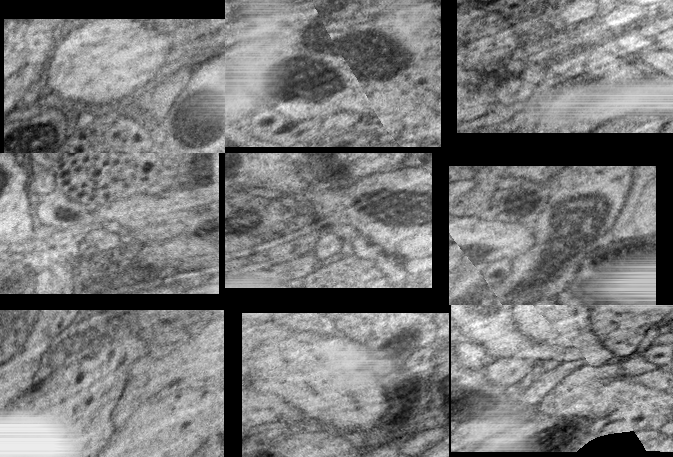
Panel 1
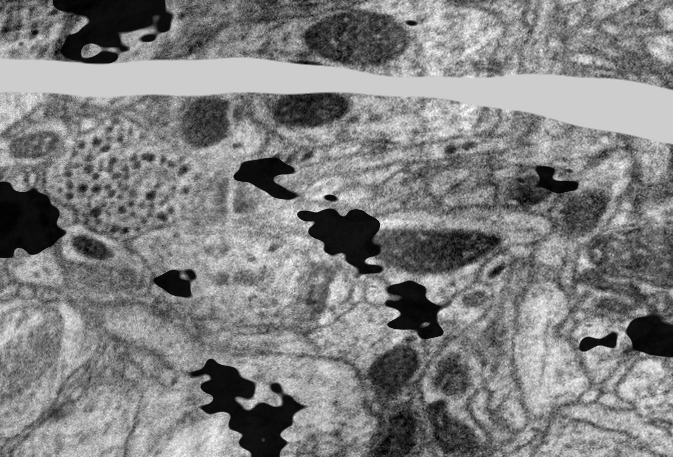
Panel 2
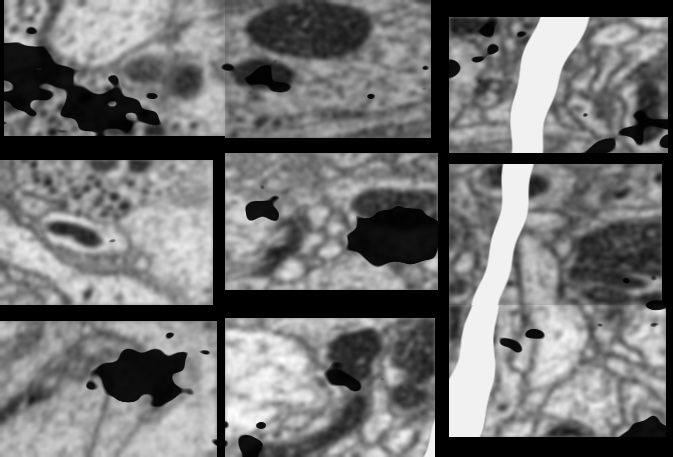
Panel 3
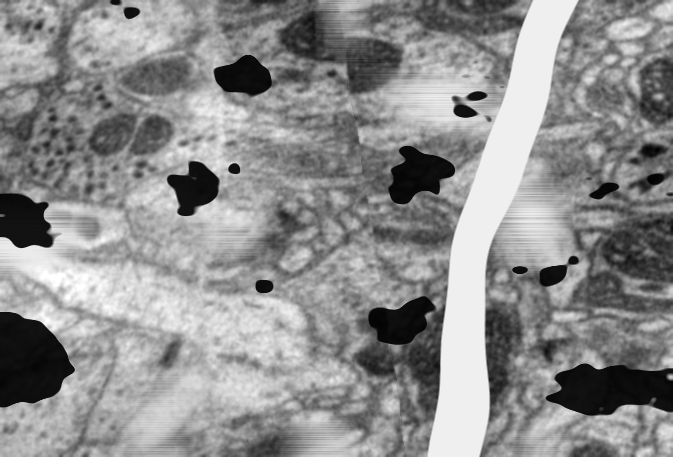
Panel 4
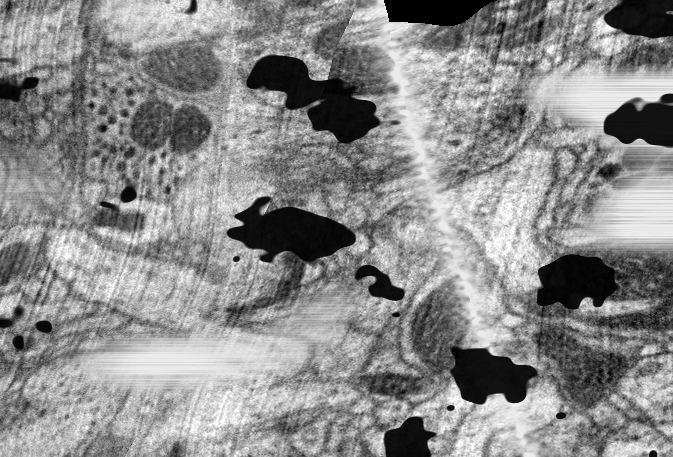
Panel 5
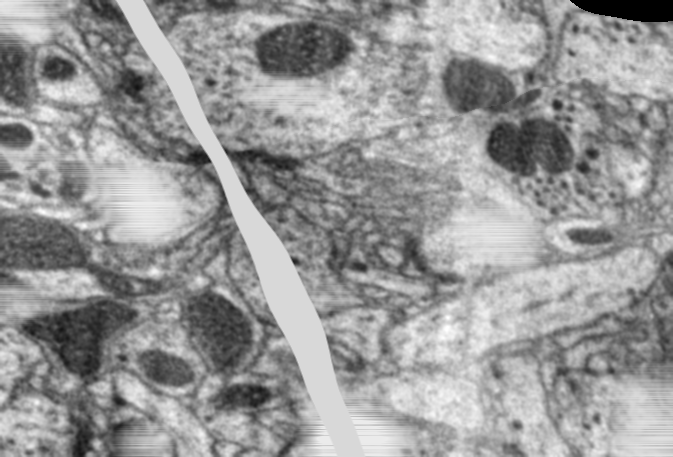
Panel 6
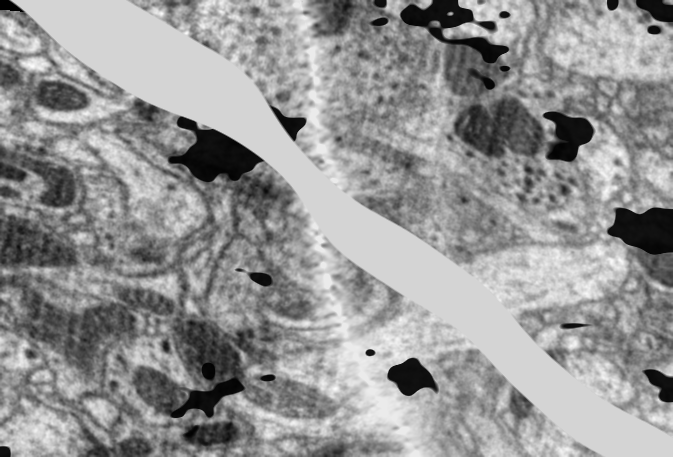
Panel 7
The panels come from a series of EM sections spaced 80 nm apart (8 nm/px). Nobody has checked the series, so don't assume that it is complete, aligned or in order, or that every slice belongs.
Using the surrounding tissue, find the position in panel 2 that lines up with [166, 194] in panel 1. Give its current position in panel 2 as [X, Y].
[180, 230]

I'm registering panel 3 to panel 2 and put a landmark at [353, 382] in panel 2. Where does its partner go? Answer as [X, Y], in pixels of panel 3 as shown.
[314, 360]

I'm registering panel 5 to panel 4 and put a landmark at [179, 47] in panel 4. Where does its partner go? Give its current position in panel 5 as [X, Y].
[195, 39]

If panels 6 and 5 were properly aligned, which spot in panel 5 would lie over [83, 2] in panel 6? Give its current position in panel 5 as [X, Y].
[565, 15]

